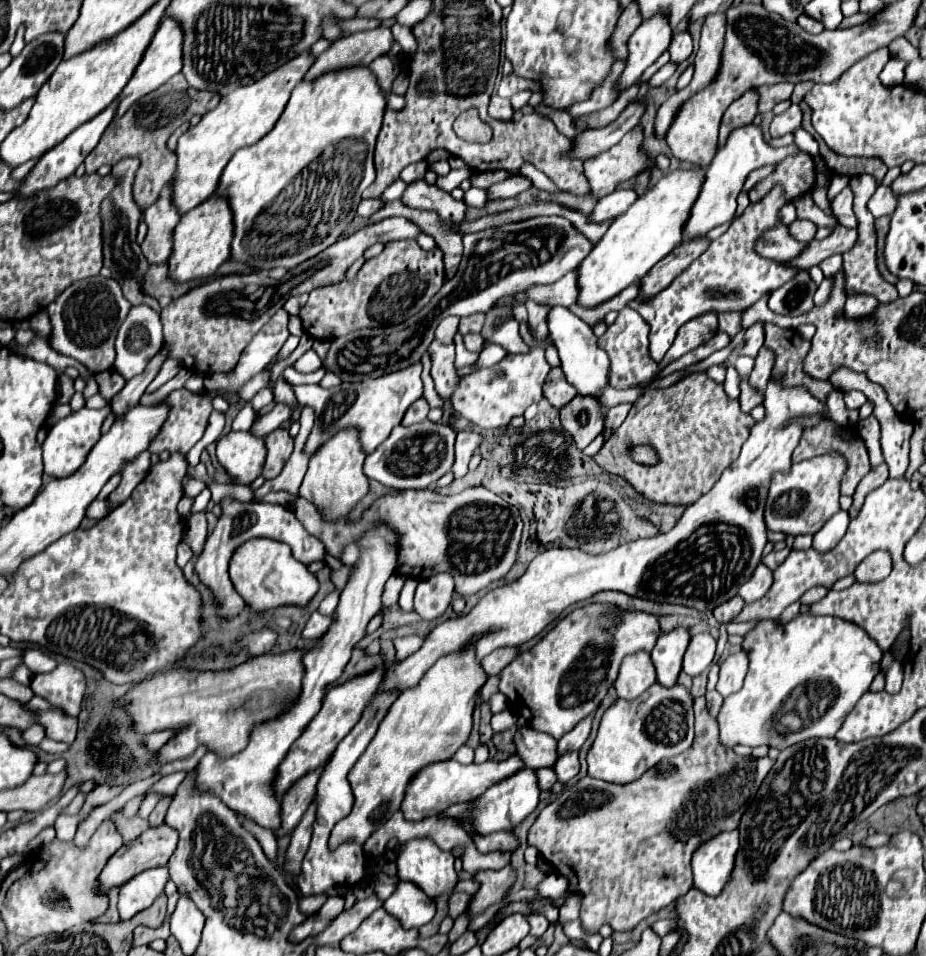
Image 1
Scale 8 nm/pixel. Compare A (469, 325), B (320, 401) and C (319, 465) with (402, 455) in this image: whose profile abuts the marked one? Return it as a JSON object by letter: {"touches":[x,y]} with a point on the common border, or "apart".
{"A":"apart","B":{"touches":[385,438]},"C":{"touches":[362,468]}}

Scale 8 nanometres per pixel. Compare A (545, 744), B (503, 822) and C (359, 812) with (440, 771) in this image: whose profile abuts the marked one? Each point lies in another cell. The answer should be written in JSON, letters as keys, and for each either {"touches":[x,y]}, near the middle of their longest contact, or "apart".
{"A":{"touches":[521,758]},"B":{"touches":[498,782]},"C":{"touches":[416,774]}}

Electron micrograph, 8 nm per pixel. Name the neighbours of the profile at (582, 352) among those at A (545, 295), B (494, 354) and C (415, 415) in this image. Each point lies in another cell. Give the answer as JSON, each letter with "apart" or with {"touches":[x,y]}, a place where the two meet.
{"A":{"touches":[561,305]},"B":"apart","C":"apart"}

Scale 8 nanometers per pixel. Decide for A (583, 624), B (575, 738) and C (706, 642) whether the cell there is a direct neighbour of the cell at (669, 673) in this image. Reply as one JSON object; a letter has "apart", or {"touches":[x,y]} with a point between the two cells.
{"A":{"touches":[655,642]},"B":"apart","C":{"touches":[685,652]}}

